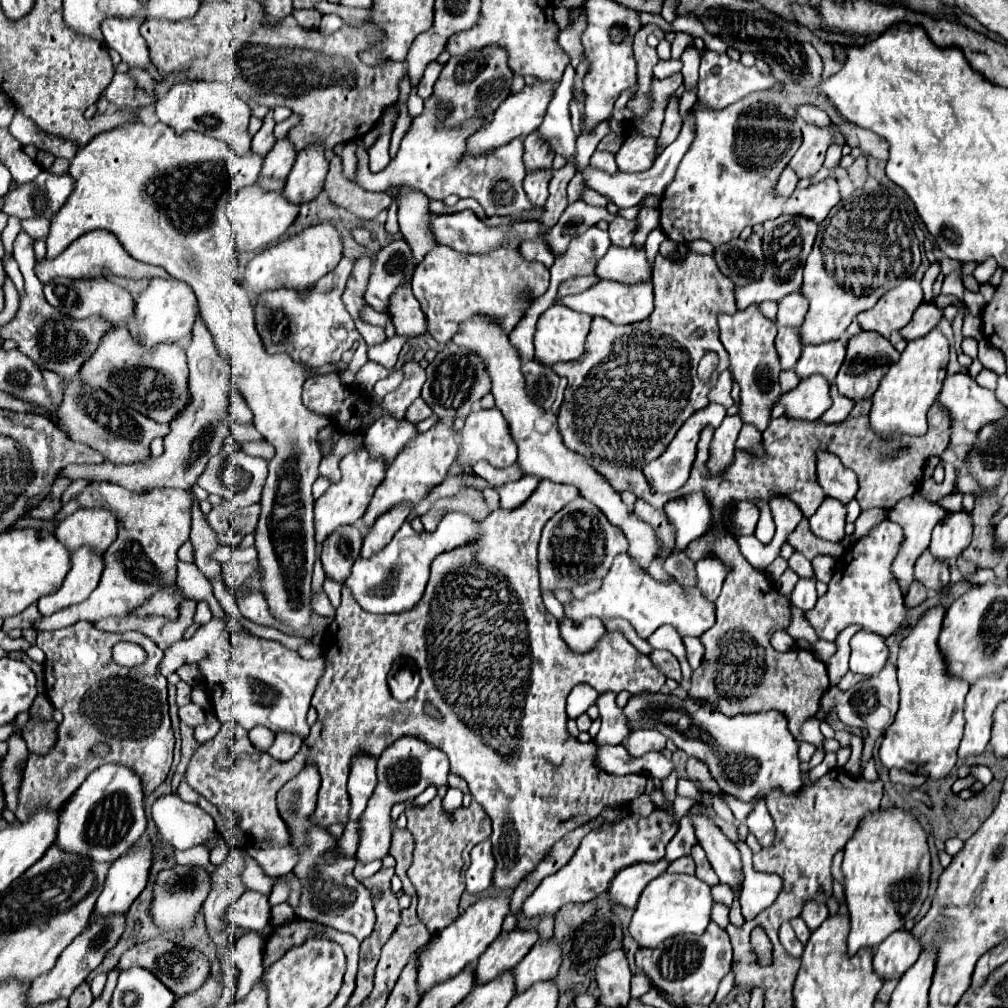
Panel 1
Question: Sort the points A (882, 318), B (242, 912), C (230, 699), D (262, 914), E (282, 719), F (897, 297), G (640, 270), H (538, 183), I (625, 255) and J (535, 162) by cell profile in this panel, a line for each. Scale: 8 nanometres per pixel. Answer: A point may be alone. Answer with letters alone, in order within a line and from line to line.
A F
B D
C E
G I
H
J

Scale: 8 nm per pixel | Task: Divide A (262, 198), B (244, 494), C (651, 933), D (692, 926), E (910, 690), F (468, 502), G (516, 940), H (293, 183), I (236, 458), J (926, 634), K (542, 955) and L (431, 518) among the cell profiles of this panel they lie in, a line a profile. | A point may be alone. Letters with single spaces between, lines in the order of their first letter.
A
B I
C D
E J
F L
G
H
K

